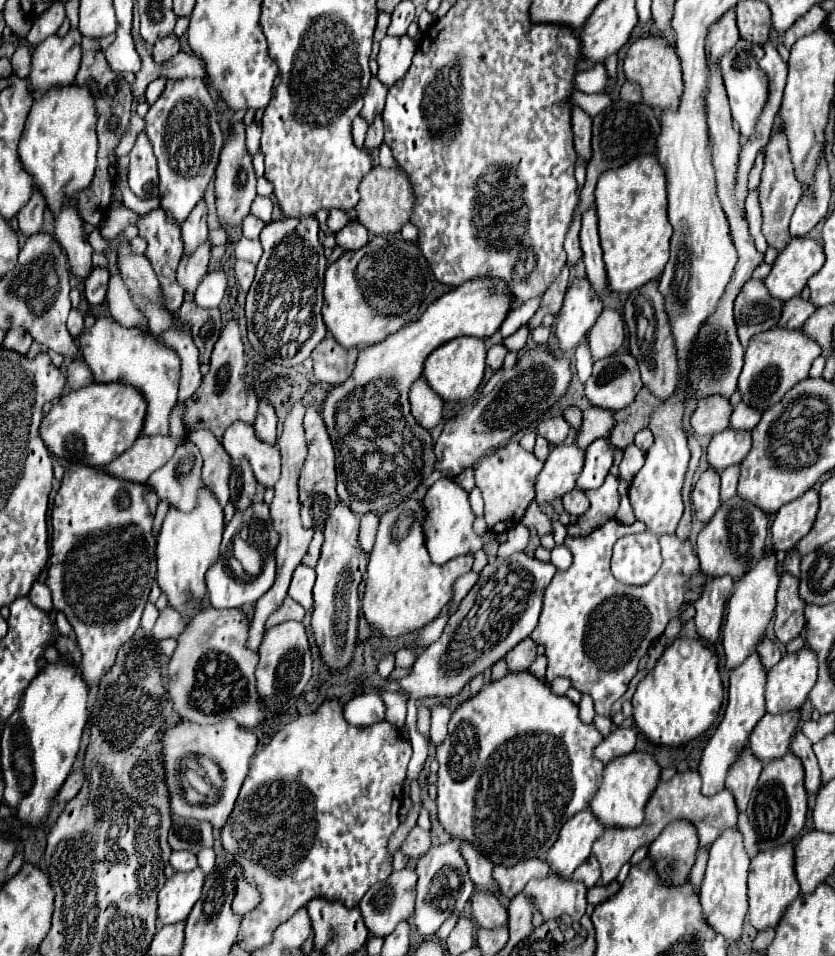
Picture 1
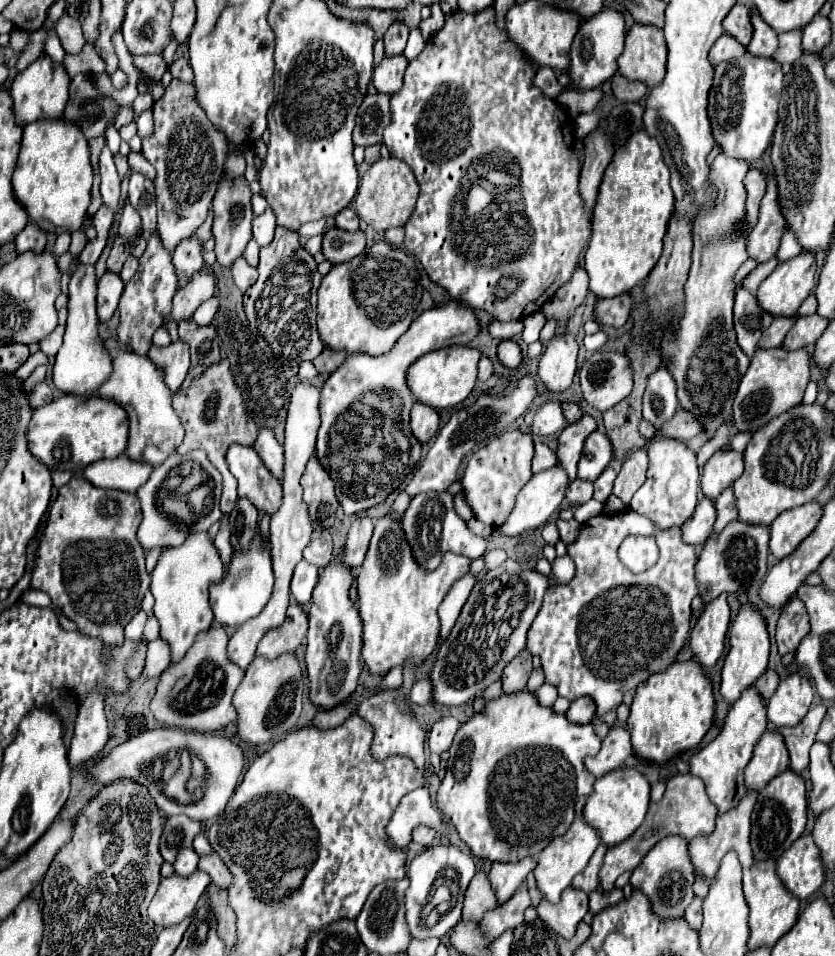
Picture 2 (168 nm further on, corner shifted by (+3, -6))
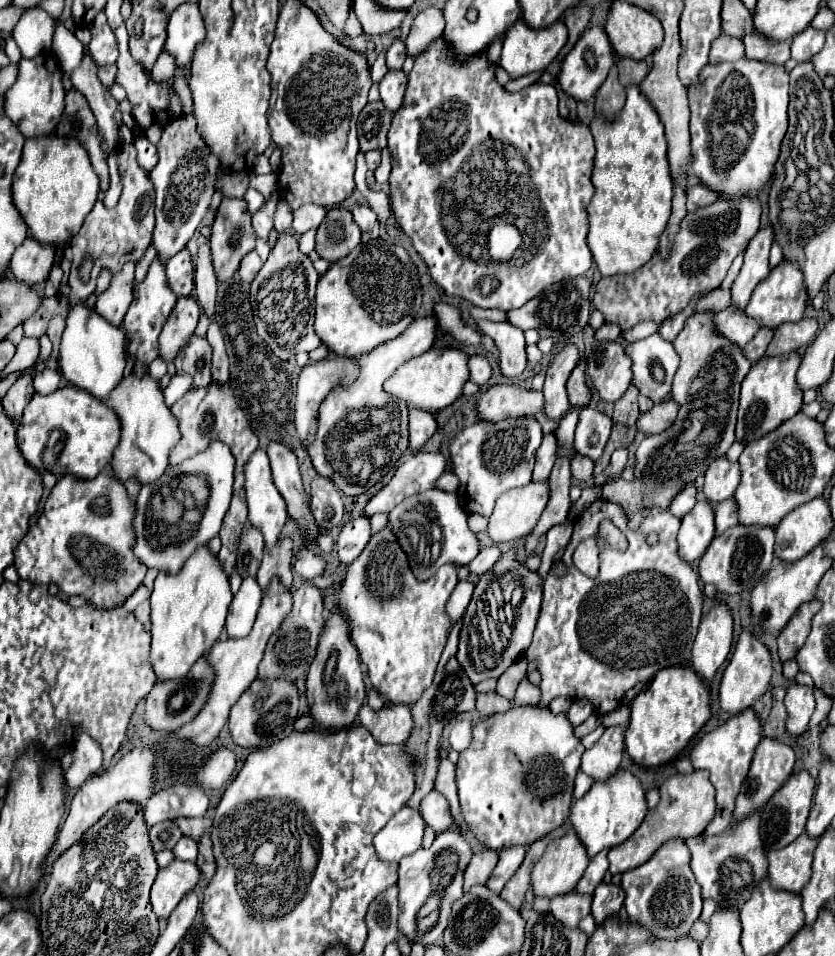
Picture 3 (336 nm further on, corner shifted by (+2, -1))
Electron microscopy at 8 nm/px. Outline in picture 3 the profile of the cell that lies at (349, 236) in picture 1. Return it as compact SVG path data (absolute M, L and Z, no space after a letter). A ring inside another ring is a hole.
M345 209L327 211L327 217L317 229L315 251L329 263L335 263L345 255L349 255L359 243L361 243L361 231L353 221L351 213Z

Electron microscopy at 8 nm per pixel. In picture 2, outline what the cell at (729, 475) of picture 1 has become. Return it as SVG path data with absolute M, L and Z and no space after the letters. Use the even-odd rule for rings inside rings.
M726 488L726 492L722 492L722 496L714 502L714 506L716 506L716 512L718 512L714 532L722 532L730 522L738 520L738 508L736 508L732 488Z

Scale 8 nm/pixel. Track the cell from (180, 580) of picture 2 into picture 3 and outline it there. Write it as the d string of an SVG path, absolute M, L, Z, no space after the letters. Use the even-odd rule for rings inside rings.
M199 547L179 573L167 575L167 571L161 571L157 575L151 593L151 665L161 681L181 679L203 653L209 653L223 631L231 599L229 579L223 575L223 567L219 567L219 559L215 559L209 547Z

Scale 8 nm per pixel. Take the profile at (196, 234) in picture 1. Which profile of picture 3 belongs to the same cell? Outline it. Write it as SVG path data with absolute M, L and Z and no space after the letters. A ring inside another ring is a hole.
M187 247L167 261L167 281L177 297L187 297L193 289L193 259Z

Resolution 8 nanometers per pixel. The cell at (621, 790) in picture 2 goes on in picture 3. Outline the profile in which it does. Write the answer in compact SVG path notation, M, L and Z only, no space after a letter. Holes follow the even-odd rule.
M617 771L607 781L595 781L591 789L573 803L571 825L577 831L583 845L587 847L589 857L593 857L601 849L611 849L629 839L641 825L645 813L647 813L645 789L641 787L639 779L629 771Z

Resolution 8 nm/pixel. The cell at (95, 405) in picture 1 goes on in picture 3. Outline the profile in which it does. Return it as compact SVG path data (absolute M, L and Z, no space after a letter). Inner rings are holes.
M73 385L59 387L51 395L33 395L17 429L19 451L29 465L41 473L69 473L81 479L93 479L111 463L119 439L121 423L115 411Z

